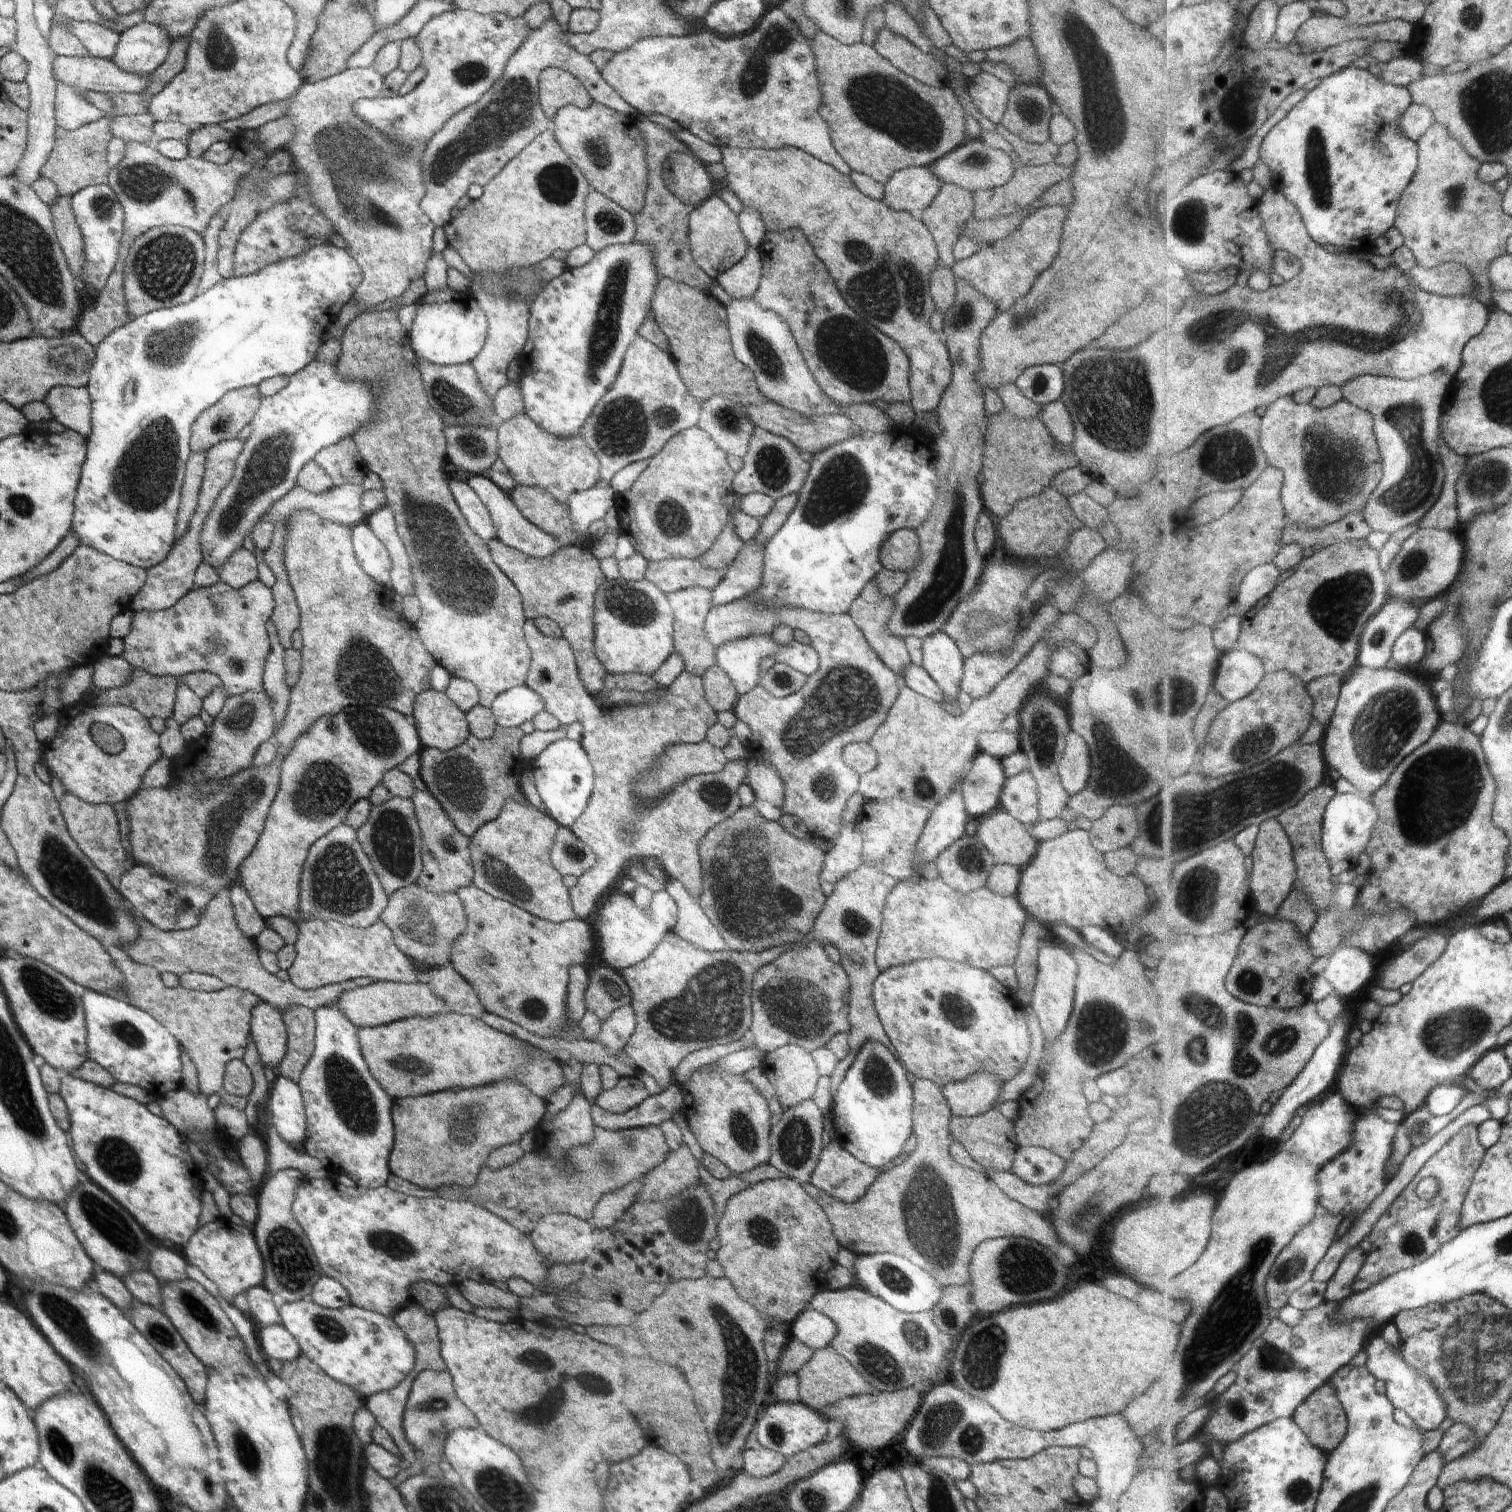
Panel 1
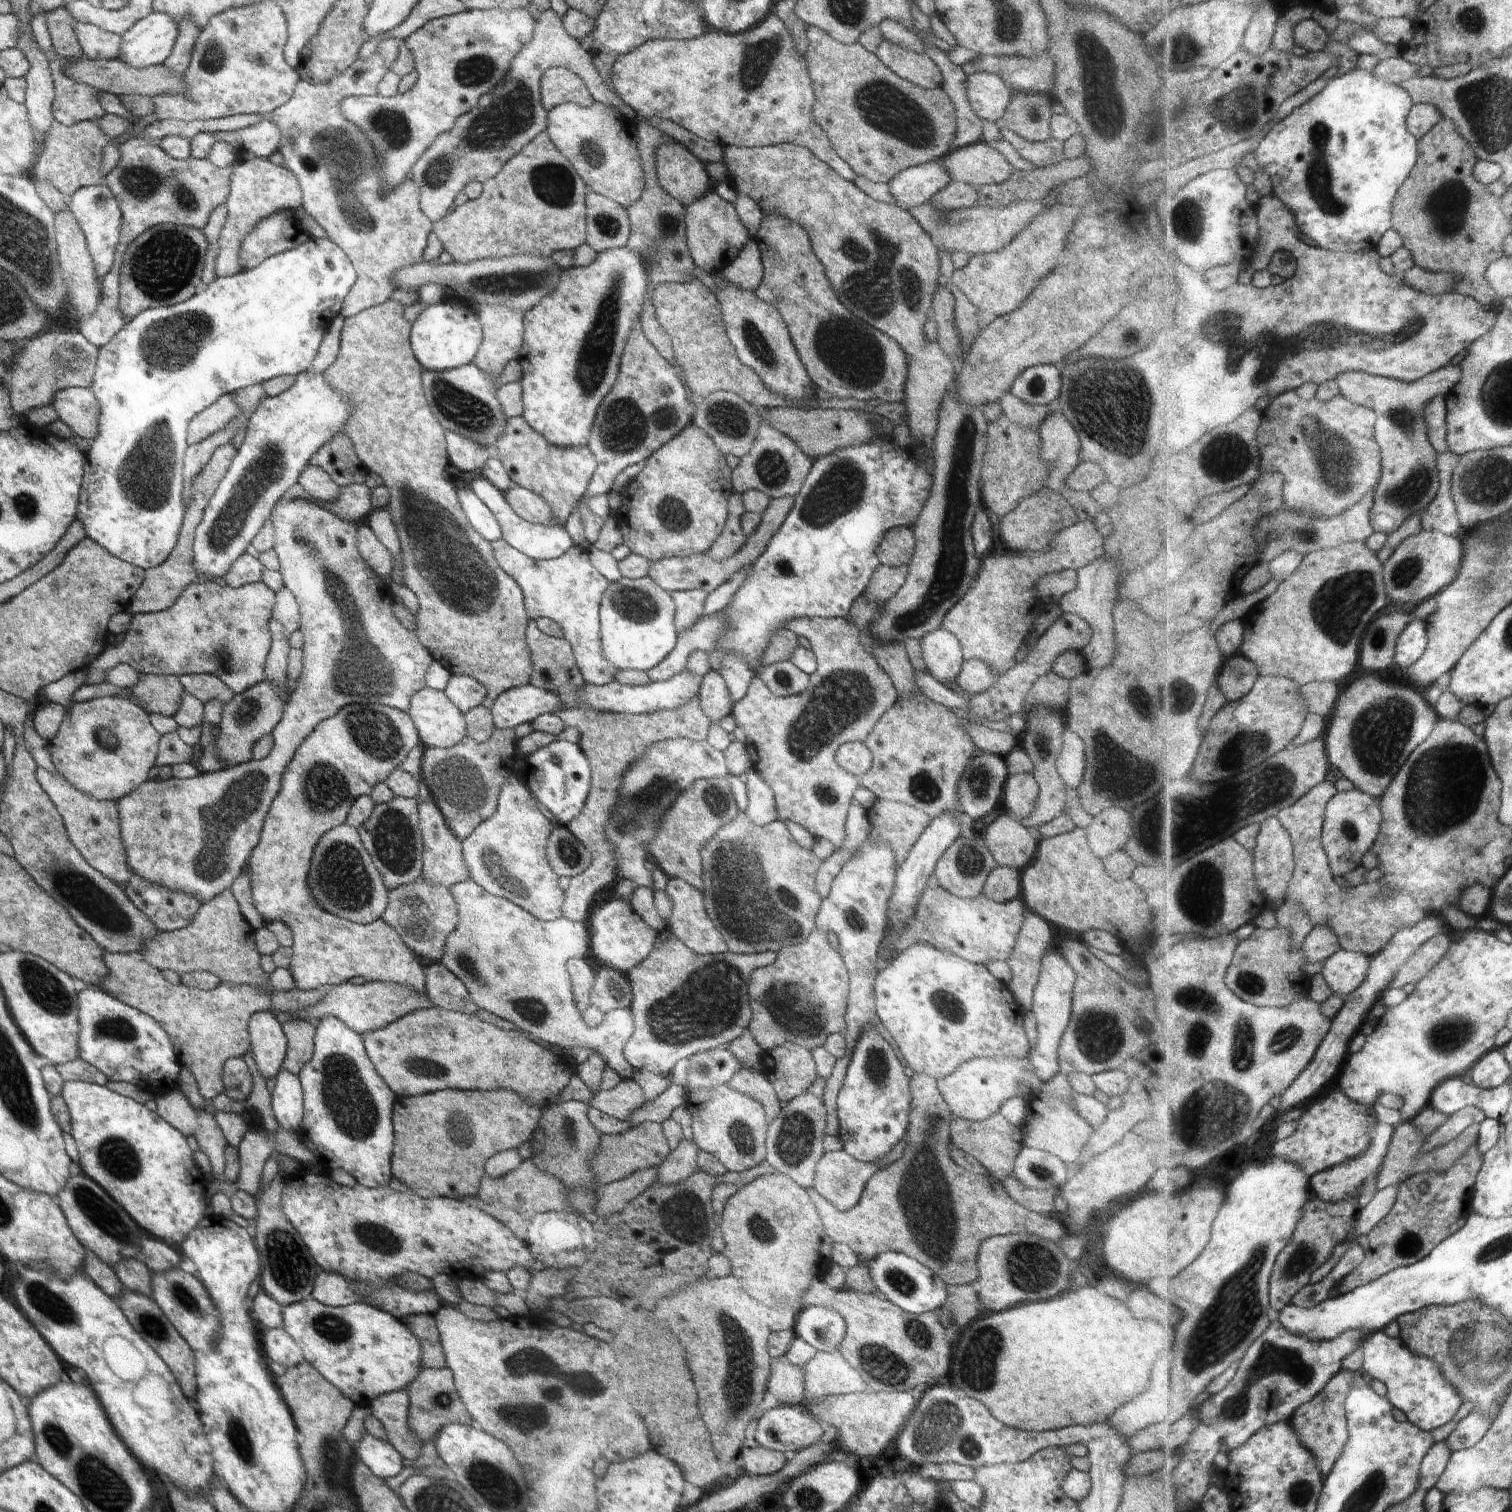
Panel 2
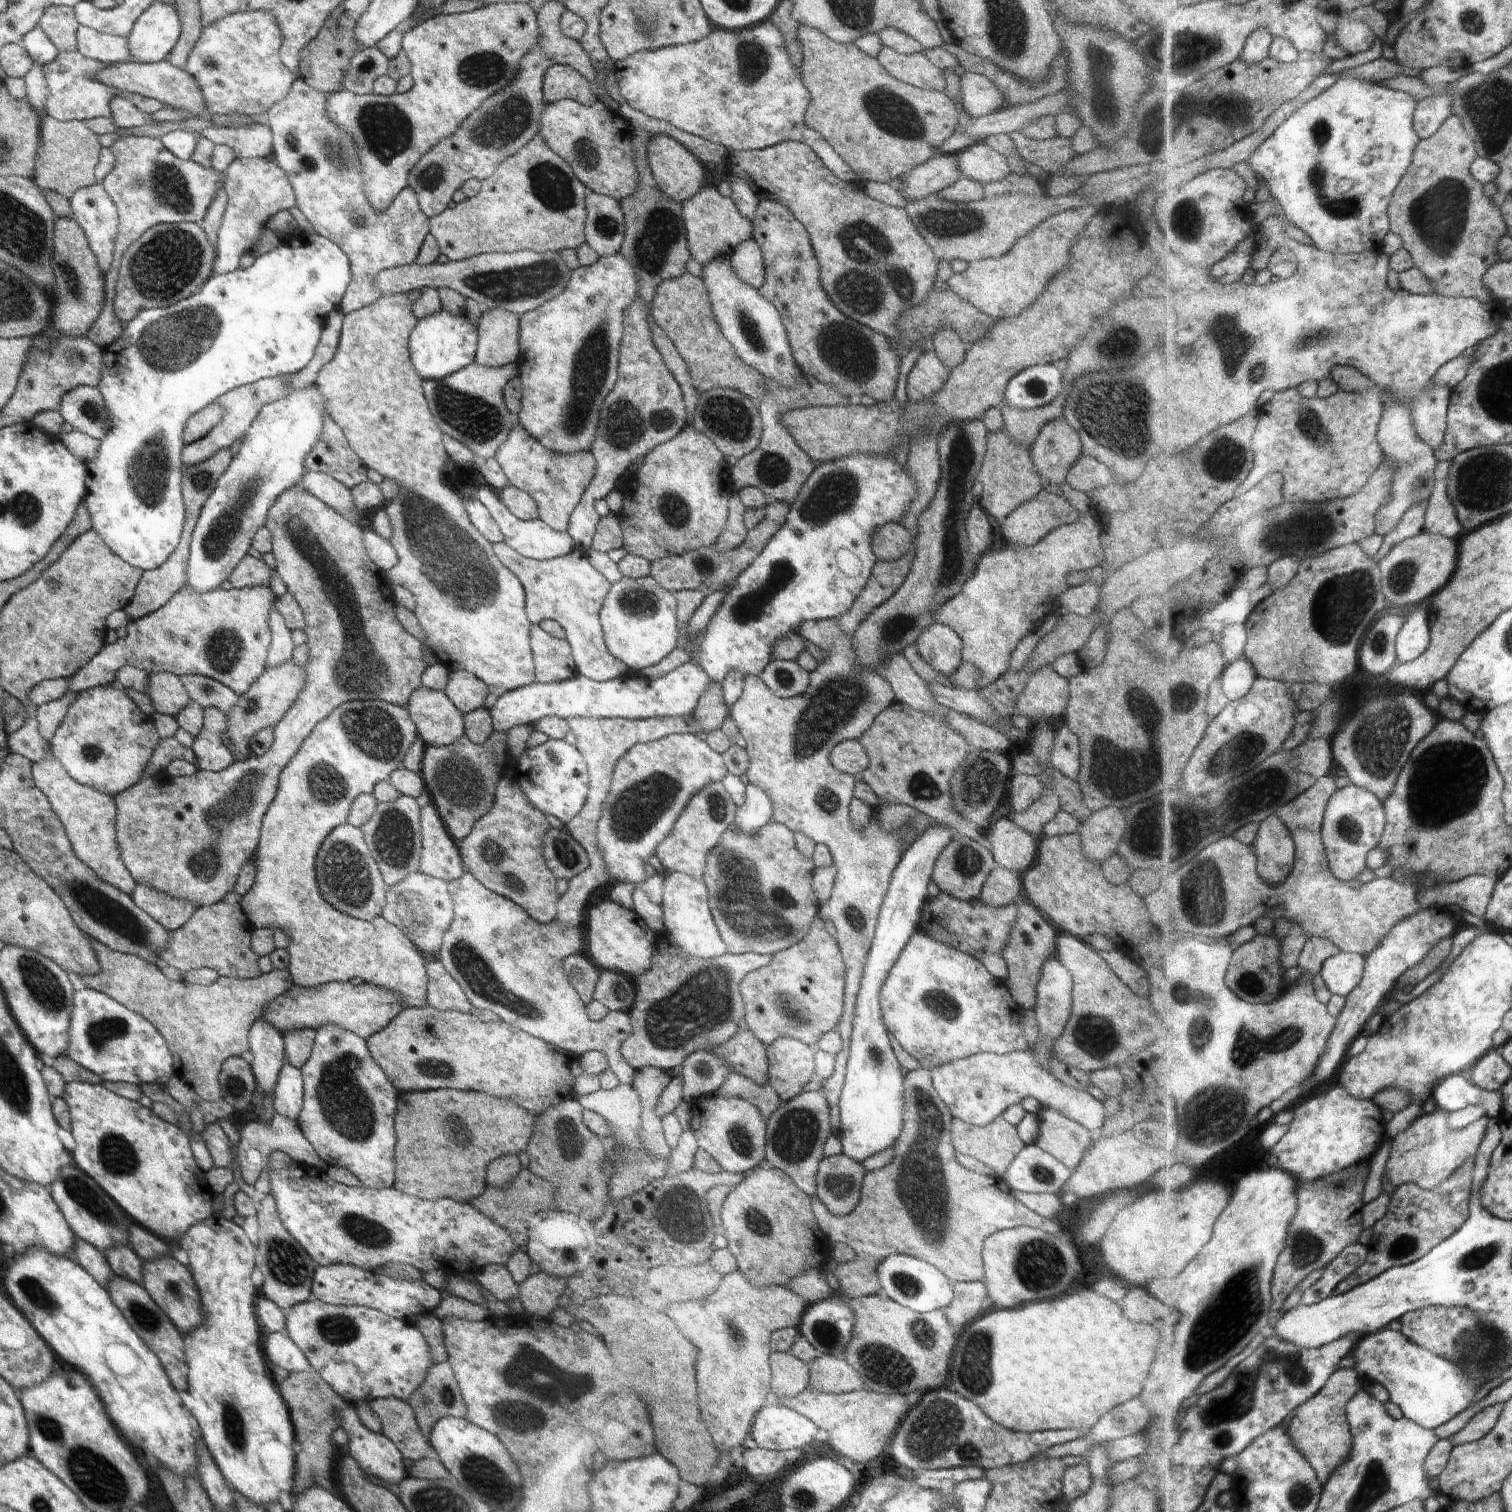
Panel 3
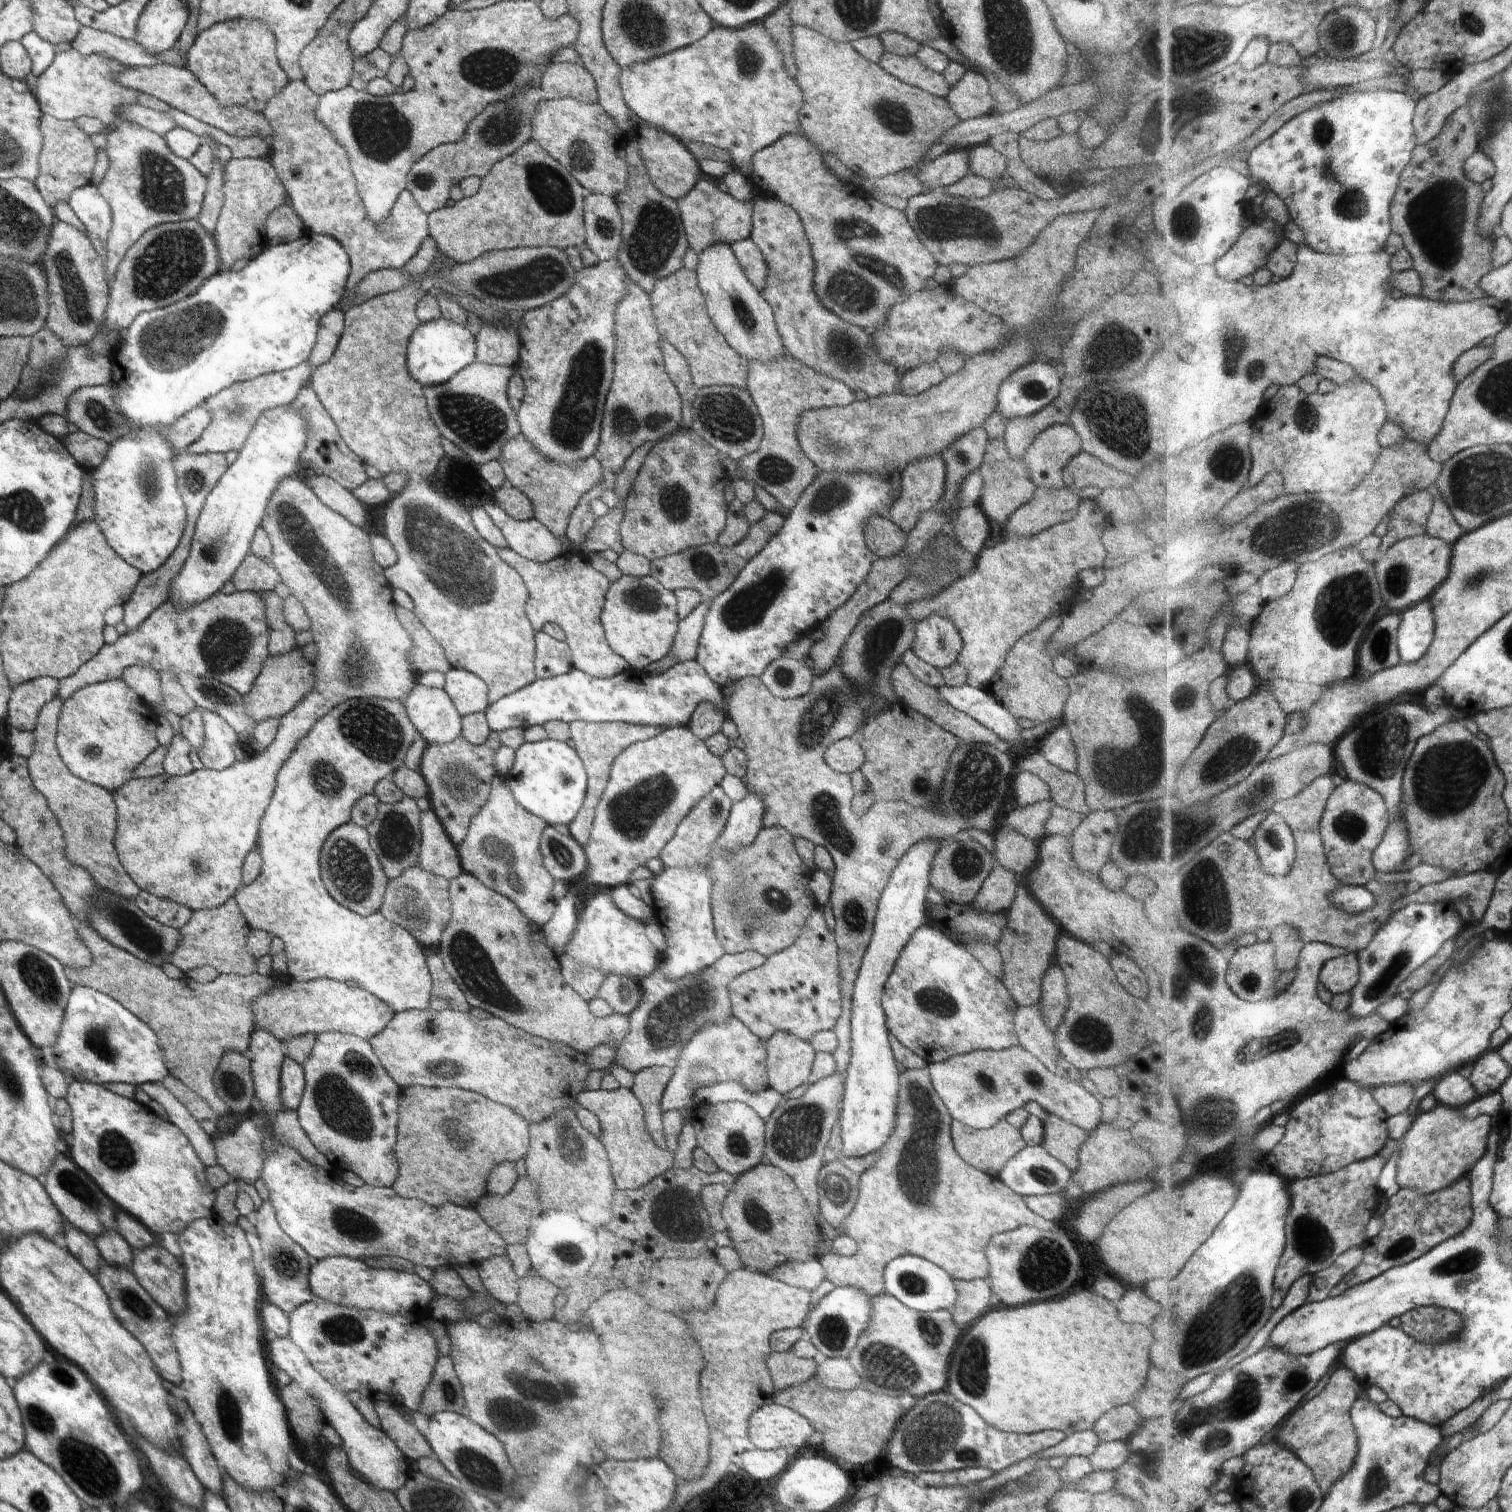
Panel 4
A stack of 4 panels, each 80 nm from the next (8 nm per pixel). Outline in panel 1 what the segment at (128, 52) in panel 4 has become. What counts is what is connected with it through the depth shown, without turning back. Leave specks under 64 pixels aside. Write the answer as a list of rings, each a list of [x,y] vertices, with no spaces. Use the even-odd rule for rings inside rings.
[[[65,20],[64,26],[78,38],[88,54],[101,59],[114,58],[116,46],[119,42],[119,33],[96,24],[86,21]]]

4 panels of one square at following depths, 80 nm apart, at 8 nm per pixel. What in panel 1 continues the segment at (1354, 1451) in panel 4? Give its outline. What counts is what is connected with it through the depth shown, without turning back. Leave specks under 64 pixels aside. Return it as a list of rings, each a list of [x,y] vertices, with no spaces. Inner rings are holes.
[[[1332,1382],[1312,1394],[1294,1418],[1310,1442],[1329,1455],[1340,1447],[1349,1432],[1347,1411]]]

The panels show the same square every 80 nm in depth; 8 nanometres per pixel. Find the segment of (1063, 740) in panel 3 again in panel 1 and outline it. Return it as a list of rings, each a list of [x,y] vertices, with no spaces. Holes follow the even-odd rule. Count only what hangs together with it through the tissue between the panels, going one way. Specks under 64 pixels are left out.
[[[1072,730],[1066,734],[1066,745],[1058,764],[1058,774],[1069,797],[1086,788],[1090,776],[1090,752],[1086,742]]]

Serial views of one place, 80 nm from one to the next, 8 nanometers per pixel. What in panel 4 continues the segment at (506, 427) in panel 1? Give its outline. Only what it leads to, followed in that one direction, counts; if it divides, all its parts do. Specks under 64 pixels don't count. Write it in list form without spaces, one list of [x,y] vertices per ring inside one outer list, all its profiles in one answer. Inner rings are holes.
[[[522,433],[504,444],[497,462],[504,472],[507,484],[528,498],[533,507],[534,519],[546,526],[556,539],[566,539],[565,531],[570,516],[576,506],[579,506],[580,498],[603,480],[600,462],[595,457],[558,464],[545,458]]]

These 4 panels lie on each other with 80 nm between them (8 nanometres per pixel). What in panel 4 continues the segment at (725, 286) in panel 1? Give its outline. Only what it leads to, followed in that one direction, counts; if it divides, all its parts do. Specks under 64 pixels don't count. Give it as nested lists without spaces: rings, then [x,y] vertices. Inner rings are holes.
[[[743,239],[733,243],[729,248],[736,256],[748,281],[761,292],[766,287],[769,269],[756,244],[751,239]]]

